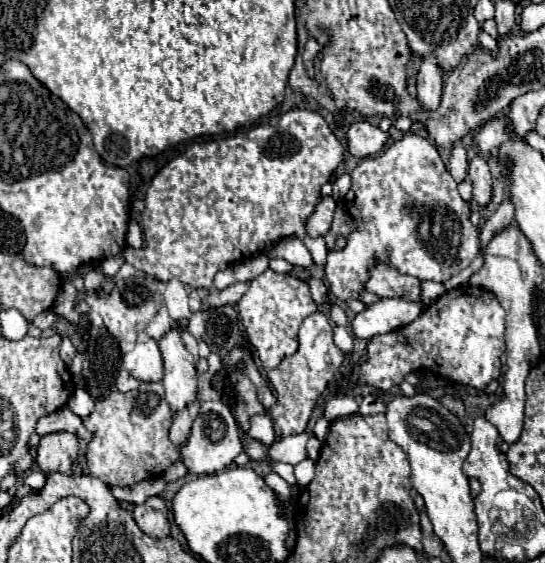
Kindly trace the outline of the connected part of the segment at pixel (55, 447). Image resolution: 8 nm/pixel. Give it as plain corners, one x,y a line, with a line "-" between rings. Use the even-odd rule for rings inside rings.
55,432
41,438
35,462
45,474
69,472
73,460
77,458
77,452
79,452
79,440
75,434

